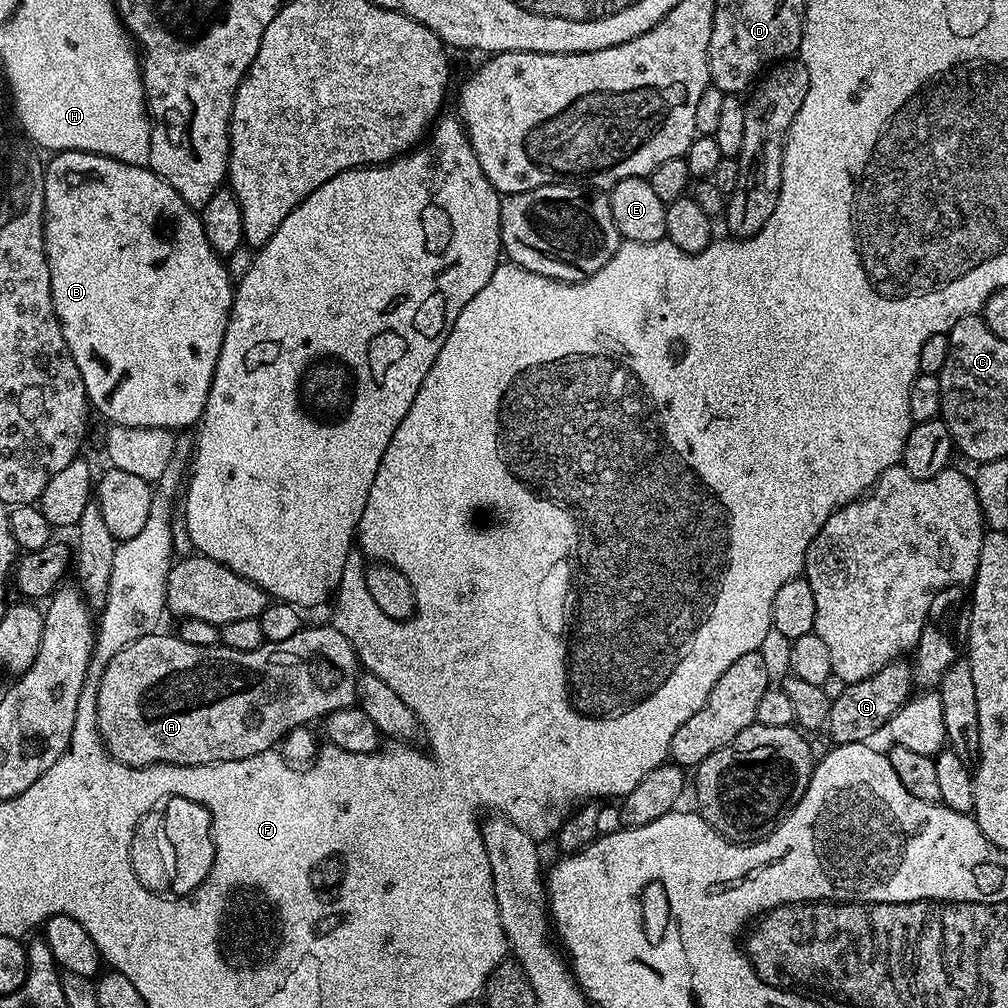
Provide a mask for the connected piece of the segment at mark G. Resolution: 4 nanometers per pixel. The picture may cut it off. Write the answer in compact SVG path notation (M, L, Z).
M904 658L882 666L882 670L878 670L870 678L845 684L844 692L838 694L838 698L830 706L826 725L827 739L833 745L863 744L871 741L875 732L883 733L887 729L890 718L894 718L894 714L910 699L913 692L912 664Z

